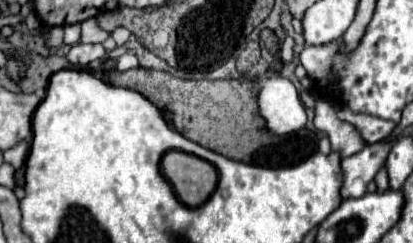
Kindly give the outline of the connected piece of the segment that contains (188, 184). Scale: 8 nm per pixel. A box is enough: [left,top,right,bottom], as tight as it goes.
[161,150,217,206]

